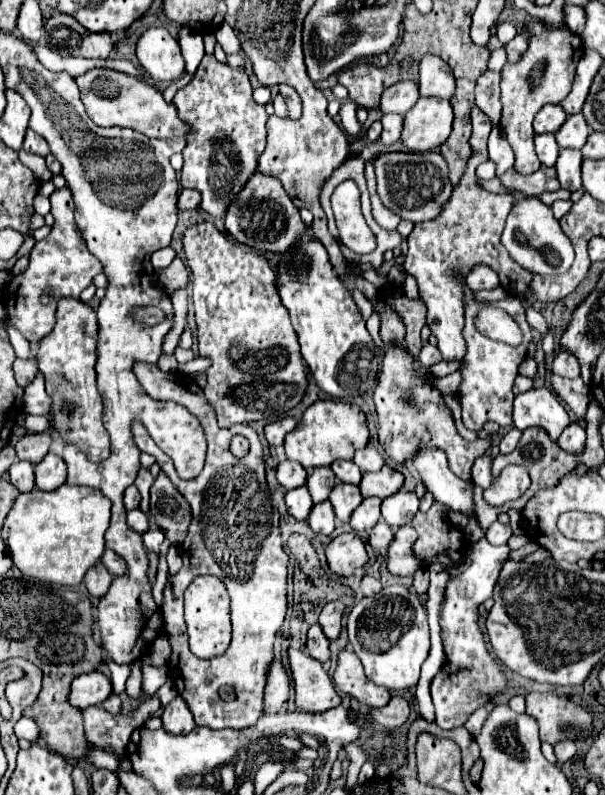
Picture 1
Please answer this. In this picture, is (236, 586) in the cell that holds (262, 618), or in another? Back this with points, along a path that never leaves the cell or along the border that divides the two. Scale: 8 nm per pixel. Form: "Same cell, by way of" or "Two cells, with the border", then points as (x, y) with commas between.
Same cell, by way of (248, 606)

